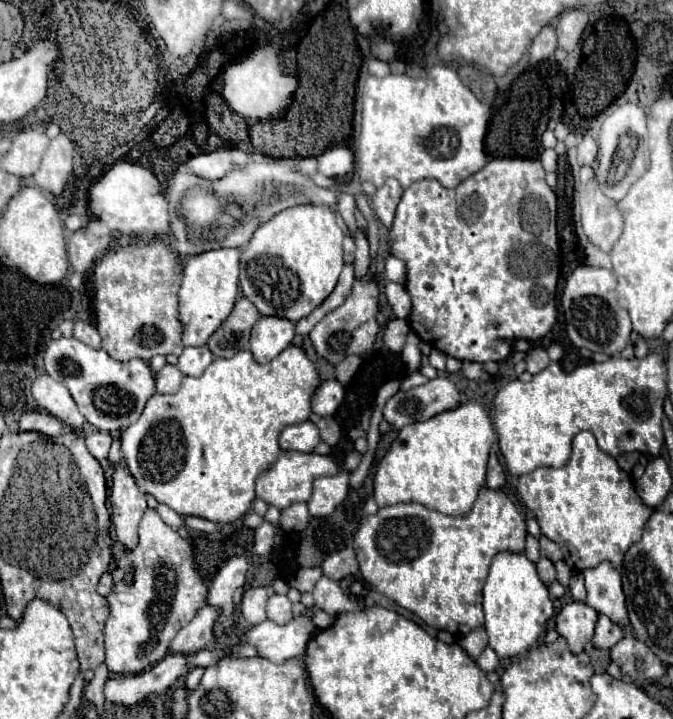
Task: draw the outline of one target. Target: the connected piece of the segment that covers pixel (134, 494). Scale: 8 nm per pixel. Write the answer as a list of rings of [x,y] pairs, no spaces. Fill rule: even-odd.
[[[123,461],[115,465],[109,501],[111,501],[111,523],[115,527],[117,539],[127,549],[133,549],[139,539],[137,537],[139,521],[147,511],[147,499],[143,491],[135,485],[135,479],[131,477]]]

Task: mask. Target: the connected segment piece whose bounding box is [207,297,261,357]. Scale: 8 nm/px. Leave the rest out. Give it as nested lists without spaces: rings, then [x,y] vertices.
[[[241,297],[225,323],[209,337],[207,347],[215,357],[233,357],[237,351],[243,351],[249,341],[253,325],[261,319],[257,307],[245,297]]]

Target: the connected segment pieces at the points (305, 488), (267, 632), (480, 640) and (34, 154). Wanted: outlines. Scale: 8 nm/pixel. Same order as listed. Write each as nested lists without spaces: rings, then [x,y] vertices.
[[[281,451],[277,461],[269,465],[259,477],[257,477],[257,497],[263,499],[267,505],[273,505],[277,509],[285,509],[295,501],[309,501],[311,497],[311,485],[313,479],[323,475],[335,475],[339,471],[337,463],[331,457],[313,455],[313,453],[299,453],[299,451]]]
[[[303,615],[285,625],[277,625],[267,619],[247,629],[239,639],[241,643],[253,643],[259,657],[265,657],[273,663],[283,663],[287,659],[303,655],[313,633],[315,625],[309,621],[309,617]]]
[[[483,627],[473,629],[469,635],[465,635],[465,637],[461,639],[461,647],[463,647],[473,659],[477,659],[477,657],[481,655],[481,651],[487,647],[487,633],[485,633],[485,629],[483,629]]]
[[[23,129],[13,137],[11,149],[1,159],[1,169],[21,179],[31,177],[49,145],[49,137],[43,129]]]

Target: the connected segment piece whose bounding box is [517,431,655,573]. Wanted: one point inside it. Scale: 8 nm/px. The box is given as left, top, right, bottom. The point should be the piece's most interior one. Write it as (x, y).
(590, 507)

